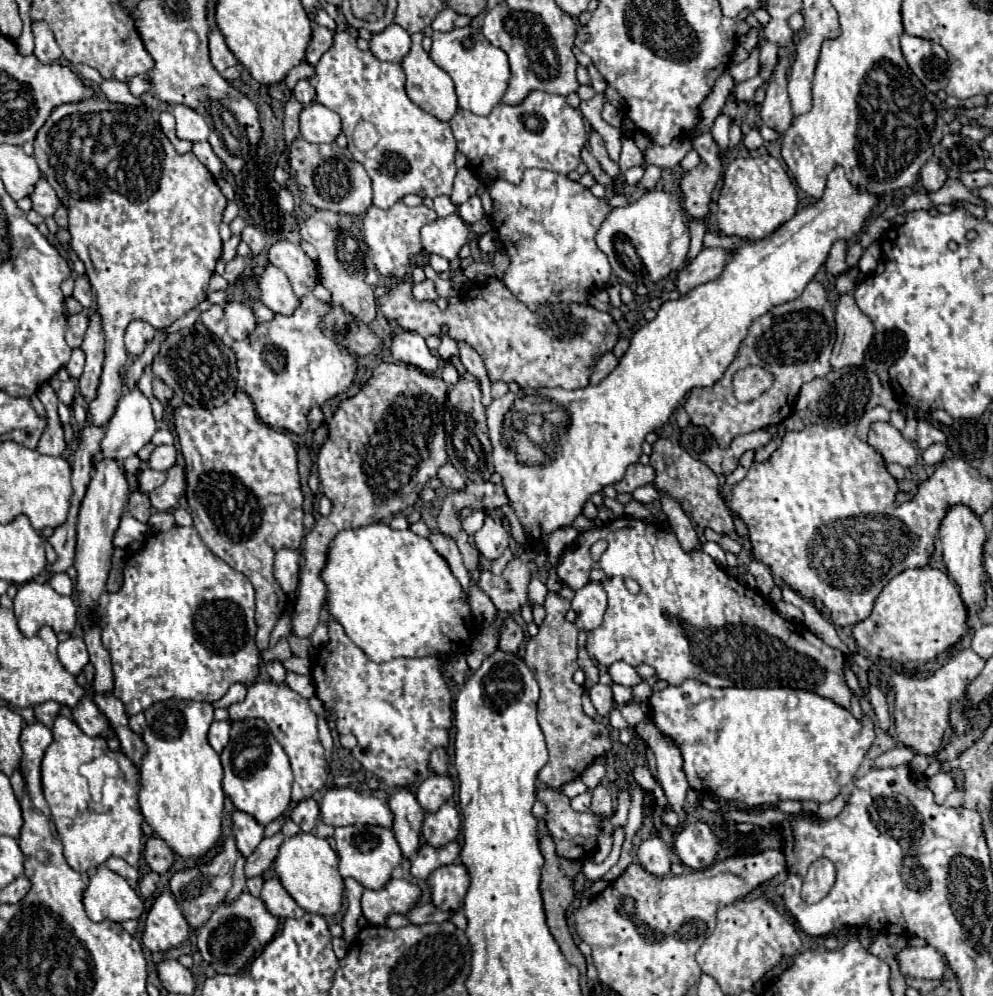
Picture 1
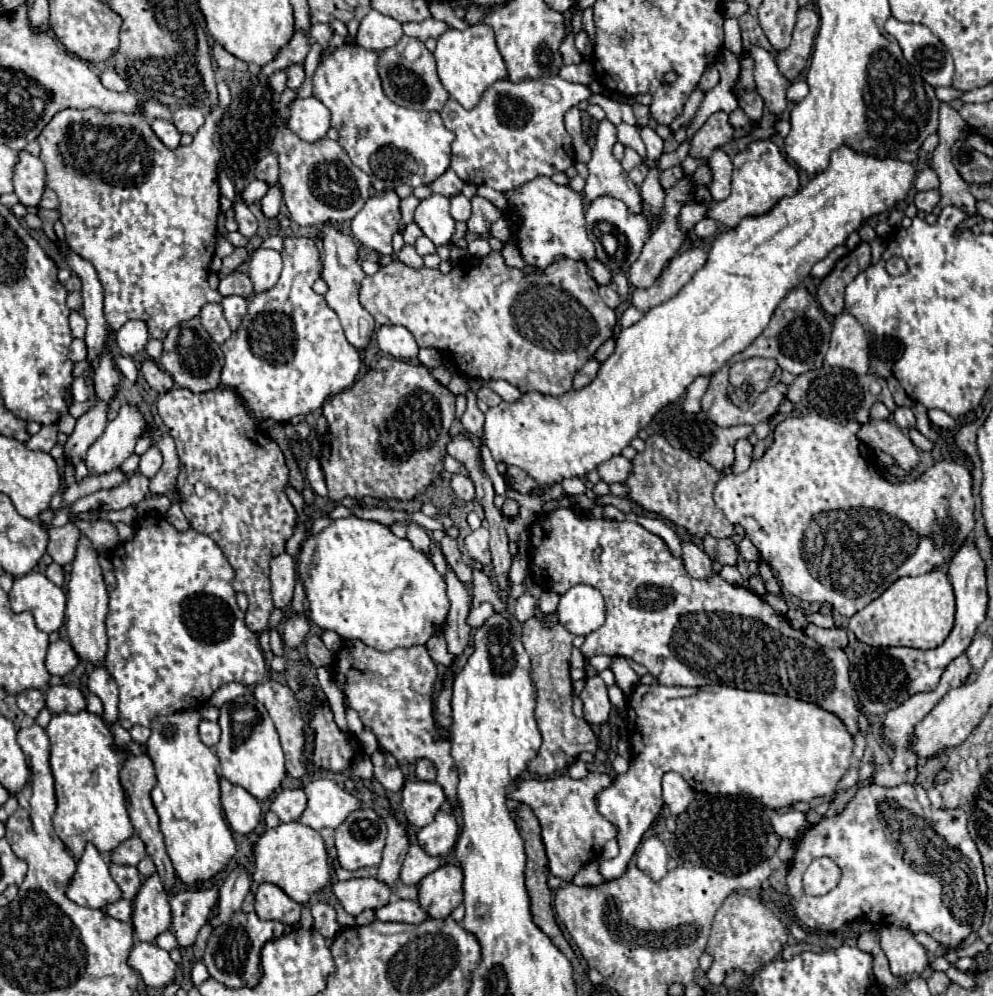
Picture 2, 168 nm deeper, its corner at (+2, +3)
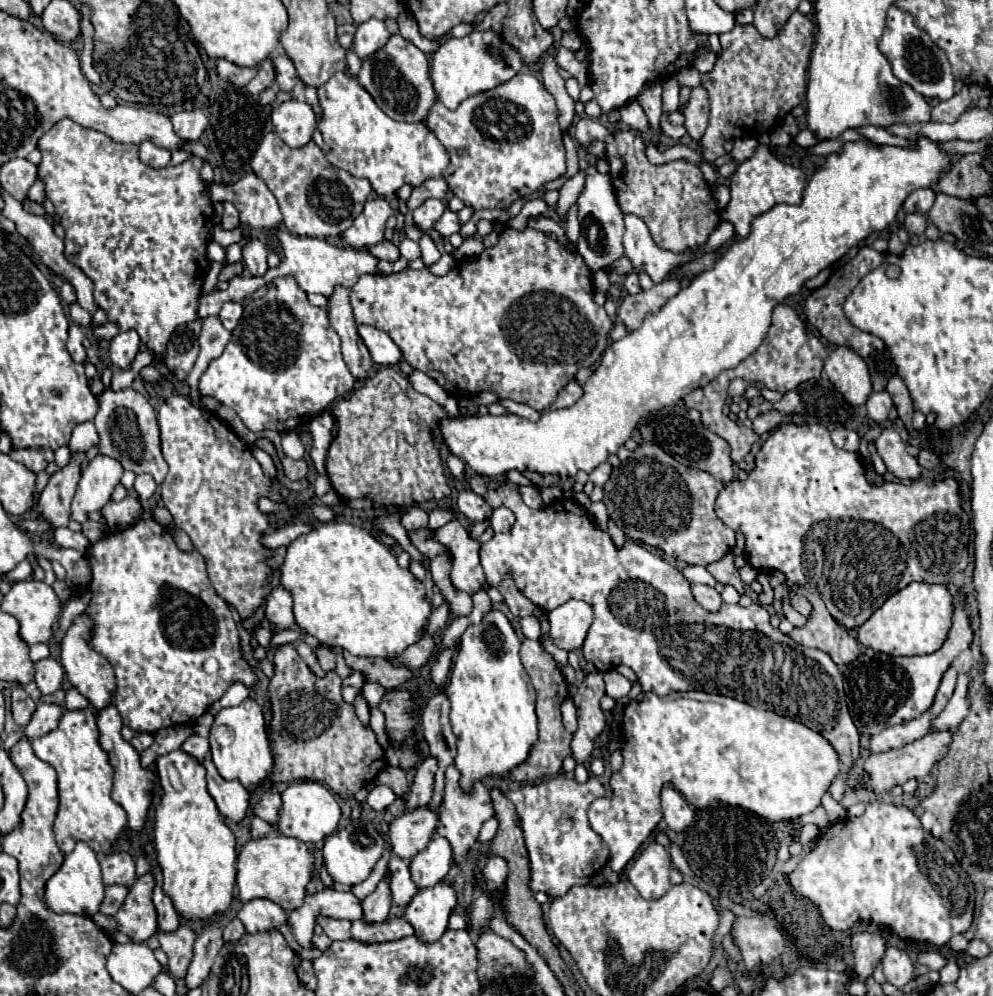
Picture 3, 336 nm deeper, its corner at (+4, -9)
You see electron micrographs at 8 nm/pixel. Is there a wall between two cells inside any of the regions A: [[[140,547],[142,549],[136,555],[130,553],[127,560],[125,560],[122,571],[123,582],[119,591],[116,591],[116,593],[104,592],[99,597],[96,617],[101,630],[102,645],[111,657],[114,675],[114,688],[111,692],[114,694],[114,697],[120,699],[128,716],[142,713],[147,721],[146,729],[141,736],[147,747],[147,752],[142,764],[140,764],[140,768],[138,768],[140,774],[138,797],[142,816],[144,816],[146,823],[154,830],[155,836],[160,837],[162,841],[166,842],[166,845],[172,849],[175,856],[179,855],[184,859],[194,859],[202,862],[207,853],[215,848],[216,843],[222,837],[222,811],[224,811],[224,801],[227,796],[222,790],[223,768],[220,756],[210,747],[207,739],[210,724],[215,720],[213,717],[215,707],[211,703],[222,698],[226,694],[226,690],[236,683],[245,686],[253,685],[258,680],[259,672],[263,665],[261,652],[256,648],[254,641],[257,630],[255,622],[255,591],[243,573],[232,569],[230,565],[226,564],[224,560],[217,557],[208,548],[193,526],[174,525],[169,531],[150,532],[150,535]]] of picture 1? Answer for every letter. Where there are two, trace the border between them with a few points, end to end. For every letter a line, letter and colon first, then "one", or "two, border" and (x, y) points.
A: two, border (210, 703), (170, 698), (152, 704), (142, 713)

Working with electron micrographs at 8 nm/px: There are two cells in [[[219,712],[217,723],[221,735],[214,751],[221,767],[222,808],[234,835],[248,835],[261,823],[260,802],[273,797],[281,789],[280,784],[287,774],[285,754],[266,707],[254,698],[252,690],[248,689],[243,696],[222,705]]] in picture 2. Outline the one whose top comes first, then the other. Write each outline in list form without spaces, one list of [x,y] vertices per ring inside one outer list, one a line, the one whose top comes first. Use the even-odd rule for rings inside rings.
[[[248,689],[243,696],[227,702],[219,708],[217,721],[221,735],[214,748],[219,758],[219,771],[223,780],[246,789],[259,802],[264,802],[280,791],[280,784],[286,776],[285,754],[278,731],[270,719],[266,707],[254,698]]]
[[[220,778],[221,803],[225,820],[234,835],[248,835],[261,823],[260,802],[246,789]]]

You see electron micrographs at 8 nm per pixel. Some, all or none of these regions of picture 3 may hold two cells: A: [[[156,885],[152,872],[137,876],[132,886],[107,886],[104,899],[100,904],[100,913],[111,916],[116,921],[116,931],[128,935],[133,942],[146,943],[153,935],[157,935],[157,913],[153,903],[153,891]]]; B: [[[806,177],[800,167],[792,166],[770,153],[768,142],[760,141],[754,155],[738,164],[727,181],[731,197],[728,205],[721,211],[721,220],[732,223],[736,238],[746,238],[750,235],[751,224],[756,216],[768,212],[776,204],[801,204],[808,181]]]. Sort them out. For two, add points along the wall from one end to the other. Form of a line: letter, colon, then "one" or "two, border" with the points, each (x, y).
A: two, border (129, 887), (121, 906), (113, 914), (113, 917)
B: one

